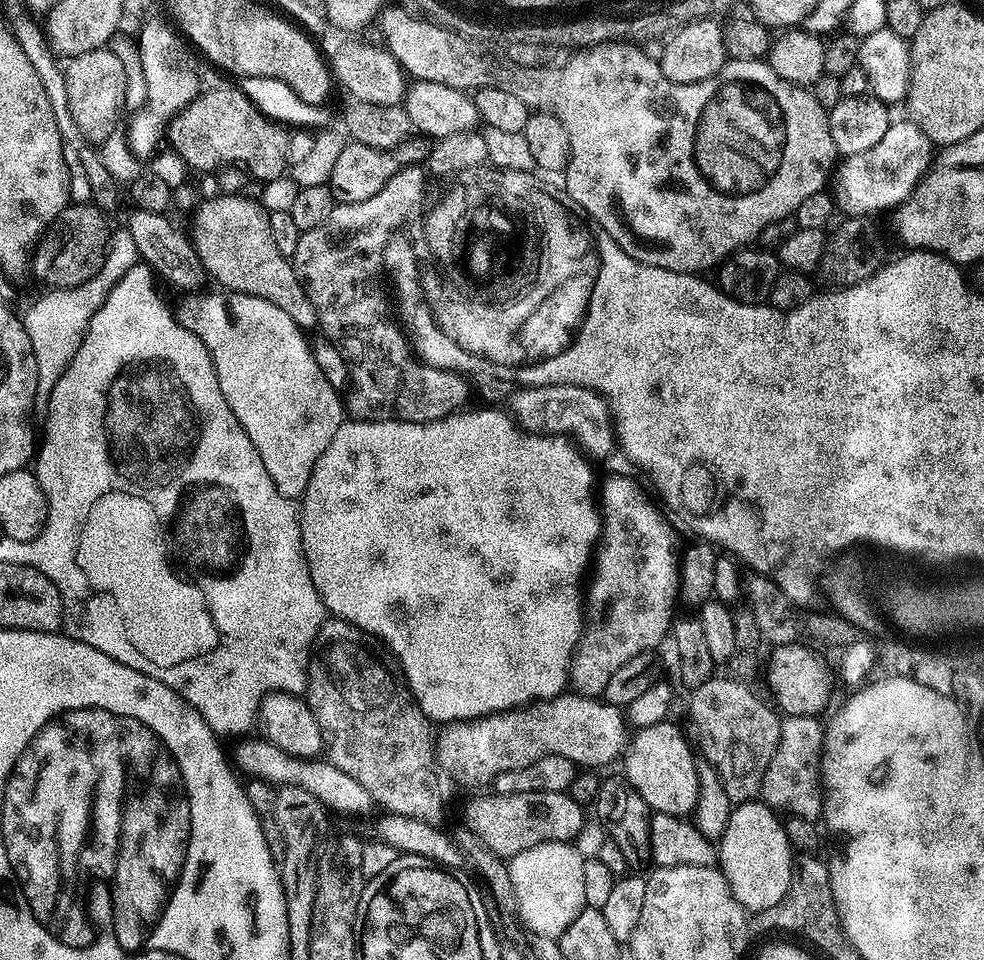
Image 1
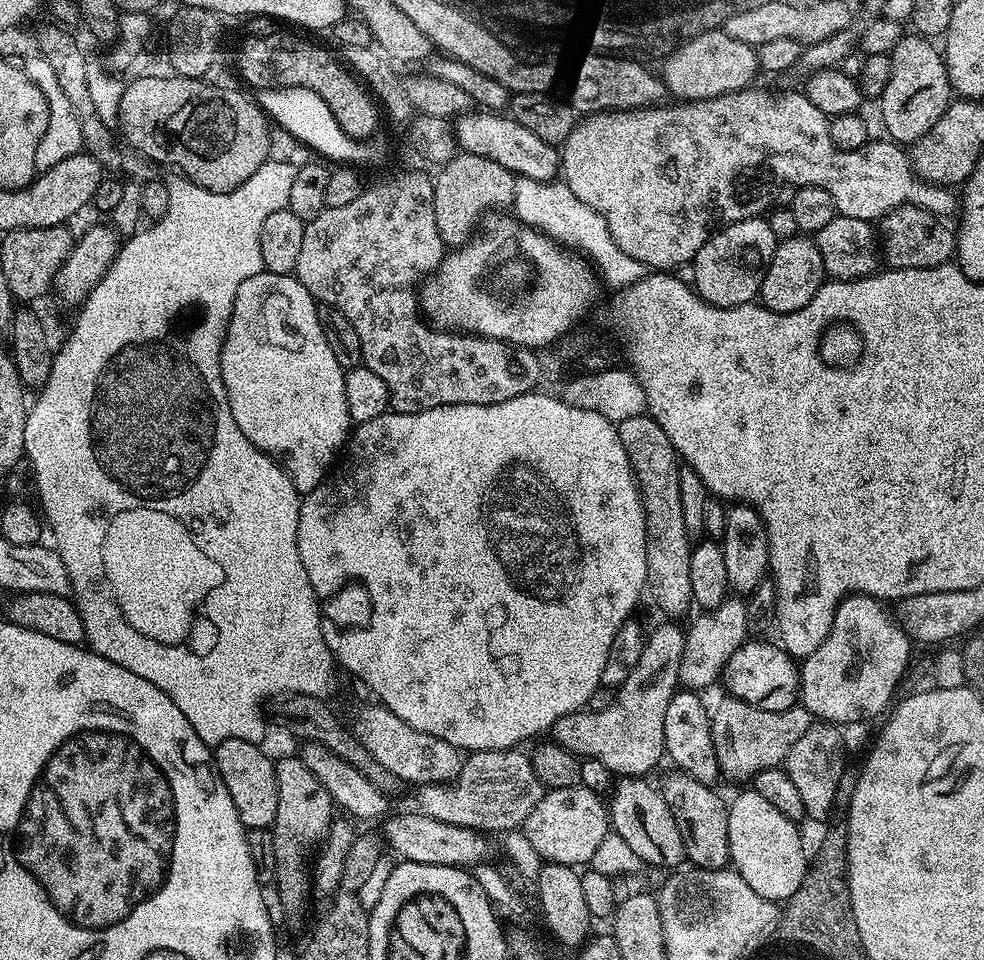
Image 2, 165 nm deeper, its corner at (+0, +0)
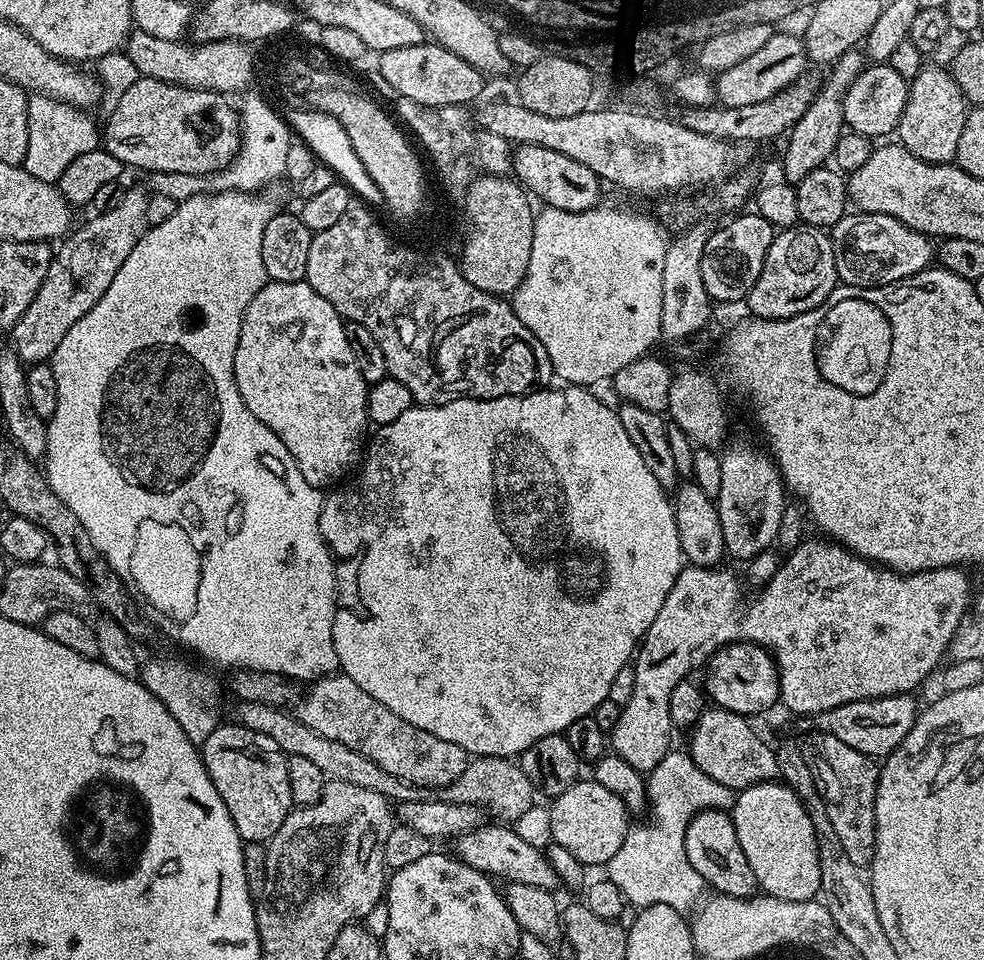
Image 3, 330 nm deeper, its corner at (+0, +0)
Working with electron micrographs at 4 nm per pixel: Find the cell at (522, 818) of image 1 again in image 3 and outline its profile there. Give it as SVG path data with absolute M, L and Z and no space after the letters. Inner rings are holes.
M581 778L562 794L558 794L551 801L548 808L550 814L551 843L566 846L574 858L585 866L600 864L606 866L622 842L626 842L626 834L630 827L630 813L628 807L618 798L618 794L610 794L606 786L597 780Z

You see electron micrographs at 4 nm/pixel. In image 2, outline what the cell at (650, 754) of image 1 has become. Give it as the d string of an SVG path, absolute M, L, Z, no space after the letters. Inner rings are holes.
M672 770L662 783L666 806L678 822L678 830L684 839L685 857L698 868L727 868L730 861L730 834L728 833L728 809L726 800L716 793L715 787L700 784L684 772Z

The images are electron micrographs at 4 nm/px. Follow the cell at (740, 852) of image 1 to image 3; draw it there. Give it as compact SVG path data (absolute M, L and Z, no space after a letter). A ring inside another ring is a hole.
M776 780L750 784L738 792L730 815L742 854L746 854L750 870L754 870L761 893L790 902L817 899L820 890L820 840L816 837L806 806L792 788Z

